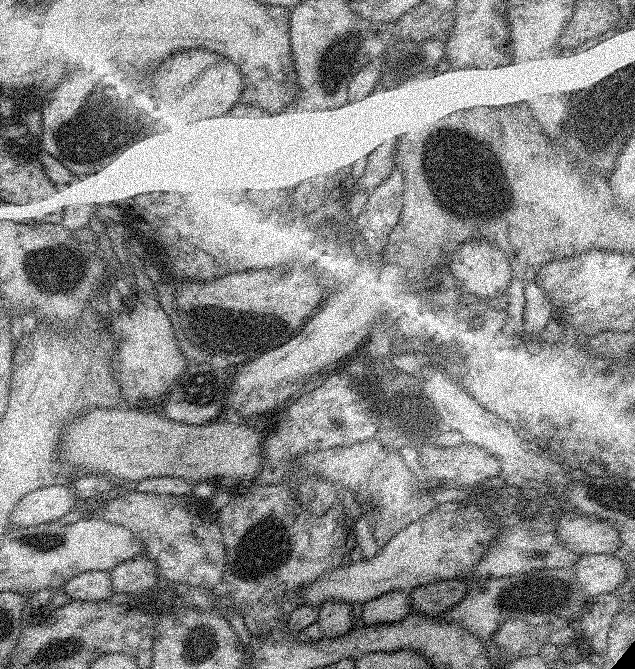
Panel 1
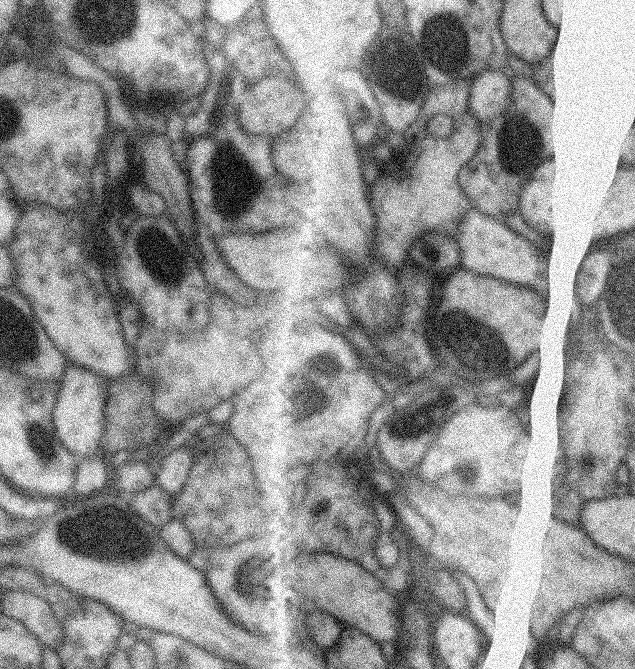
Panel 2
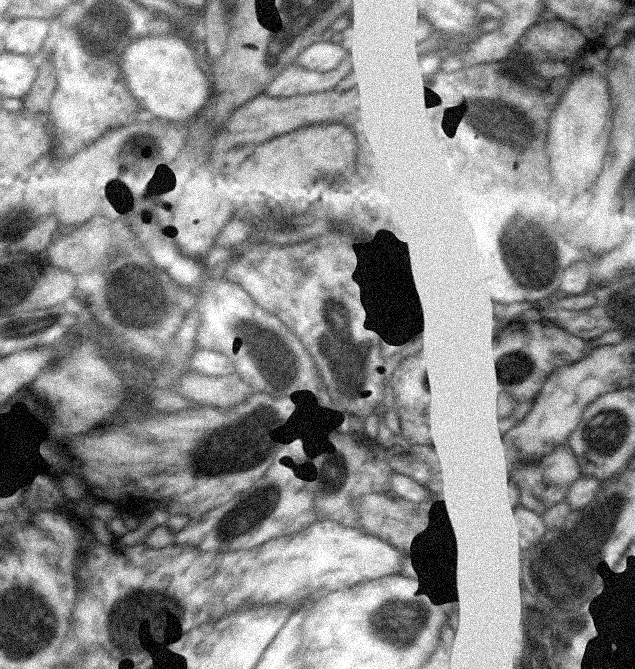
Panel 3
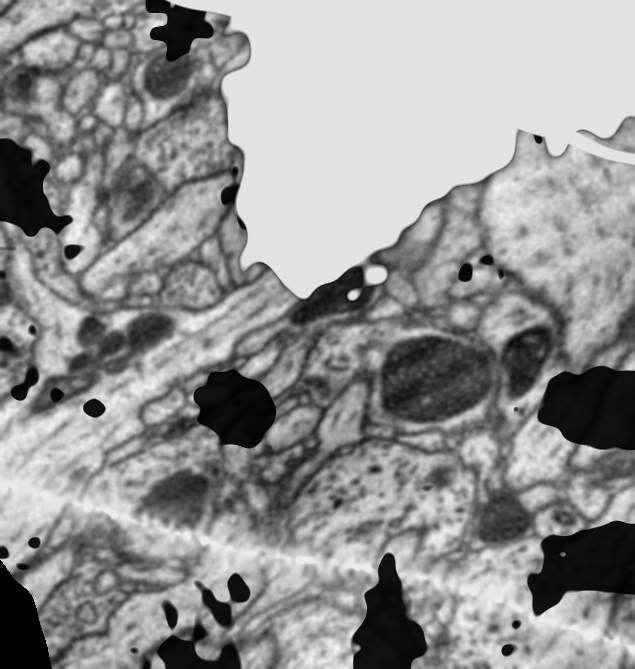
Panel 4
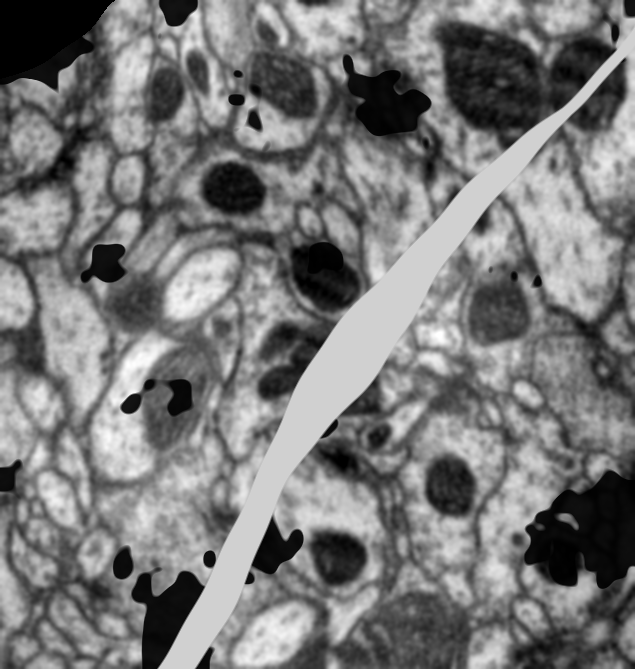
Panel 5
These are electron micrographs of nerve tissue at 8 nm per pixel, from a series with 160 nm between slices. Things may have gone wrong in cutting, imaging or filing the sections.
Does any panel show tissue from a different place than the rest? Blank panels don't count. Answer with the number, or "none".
4

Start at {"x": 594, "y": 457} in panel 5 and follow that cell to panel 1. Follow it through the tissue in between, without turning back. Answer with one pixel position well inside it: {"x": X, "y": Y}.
{"x": 394, "y": 606}

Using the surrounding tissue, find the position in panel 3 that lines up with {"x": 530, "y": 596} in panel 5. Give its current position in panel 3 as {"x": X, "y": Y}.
{"x": 634, "y": 392}

